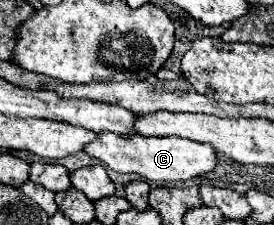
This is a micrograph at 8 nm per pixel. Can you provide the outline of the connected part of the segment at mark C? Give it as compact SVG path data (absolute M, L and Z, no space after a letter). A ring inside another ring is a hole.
M98 133L96 141L84 149L90 157L100 159L108 169L116 173L136 173L144 181L152 183L170 183L170 181L188 181L202 177L218 165L218 153L212 145L196 143L182 137L144 137L144 135L128 135L120 137L114 133Z

